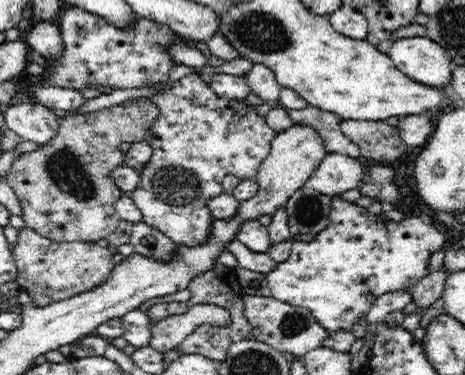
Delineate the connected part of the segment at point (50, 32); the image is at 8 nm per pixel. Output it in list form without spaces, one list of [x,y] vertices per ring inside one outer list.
[[[40,20],[36,21],[27,29],[22,36],[22,39],[29,45],[30,50],[34,49],[37,53],[41,53],[41,55],[48,61],[52,61],[63,53],[63,38],[61,38],[57,23]]]

